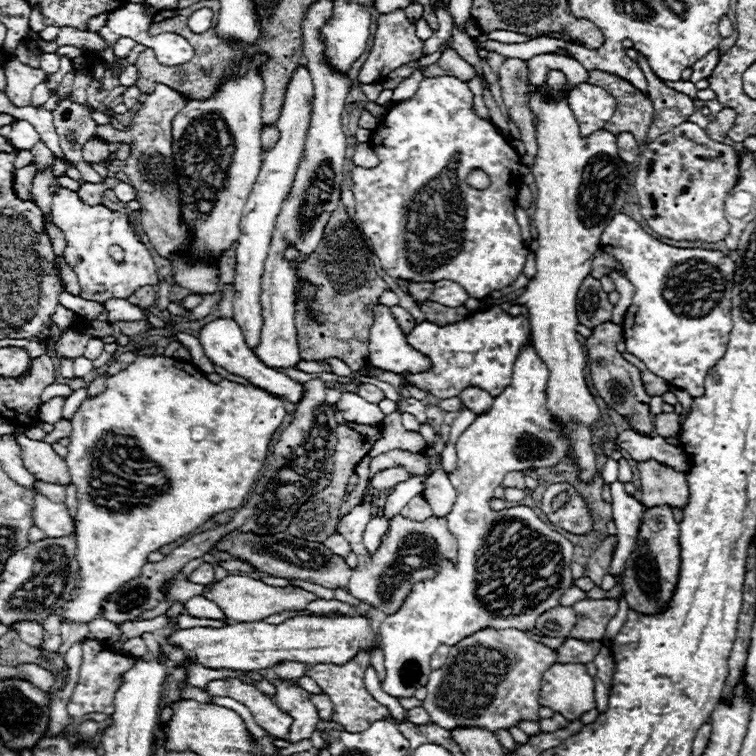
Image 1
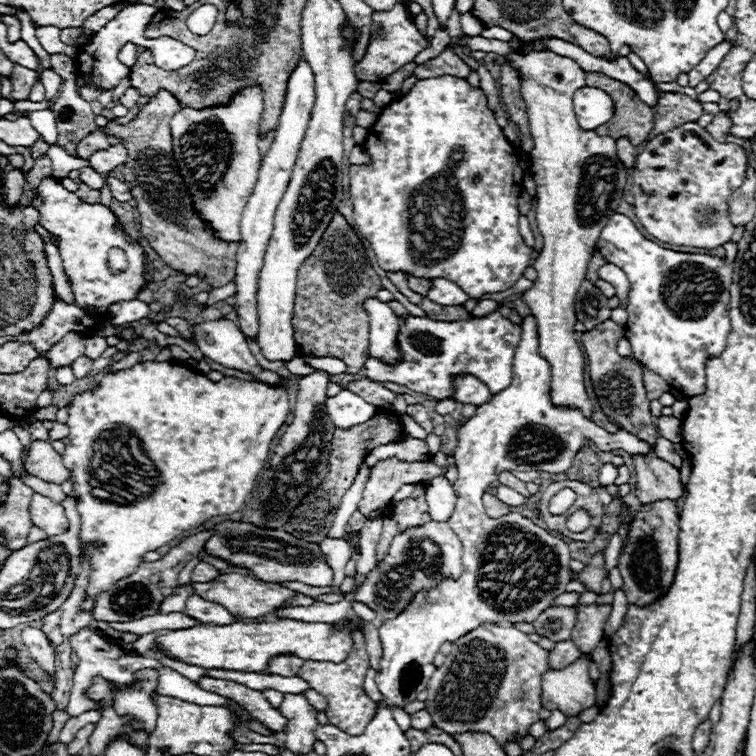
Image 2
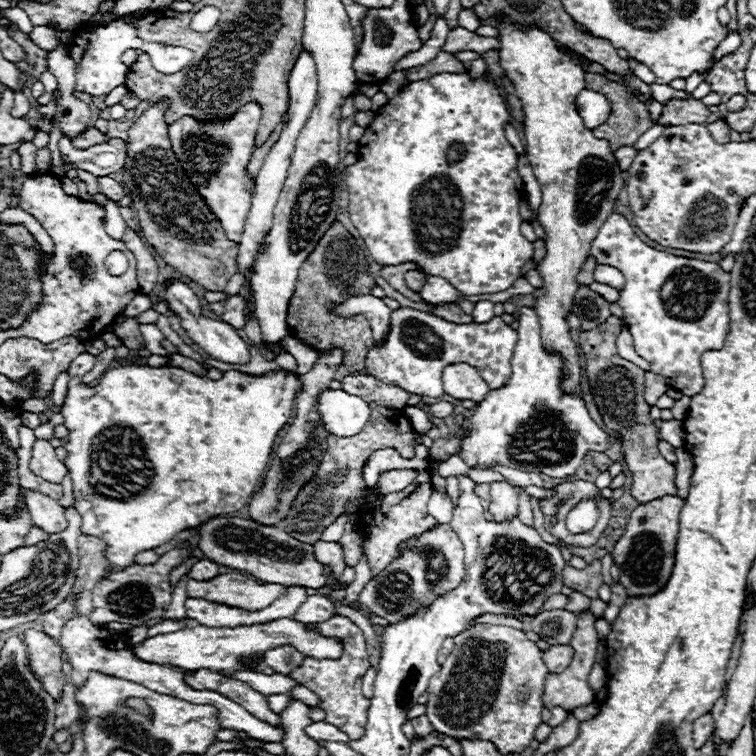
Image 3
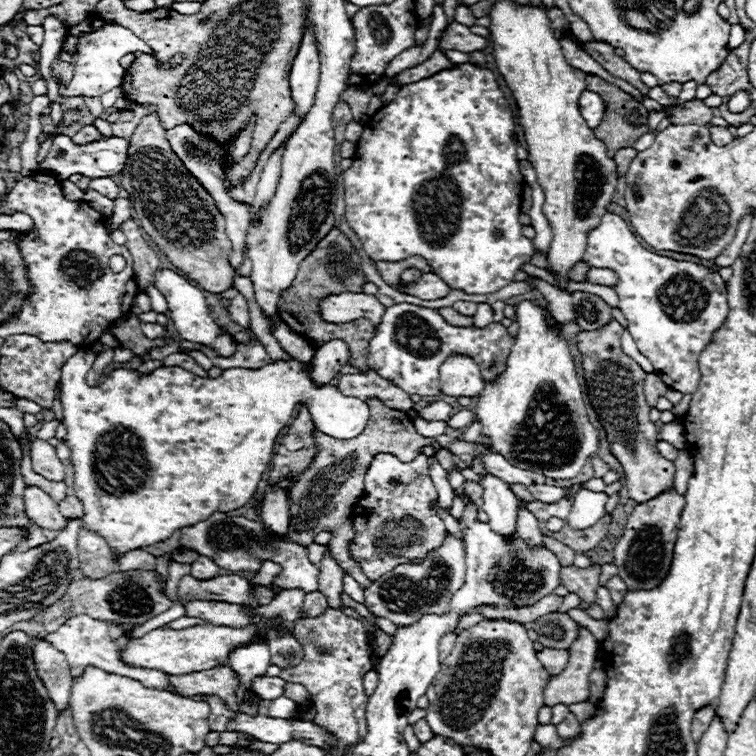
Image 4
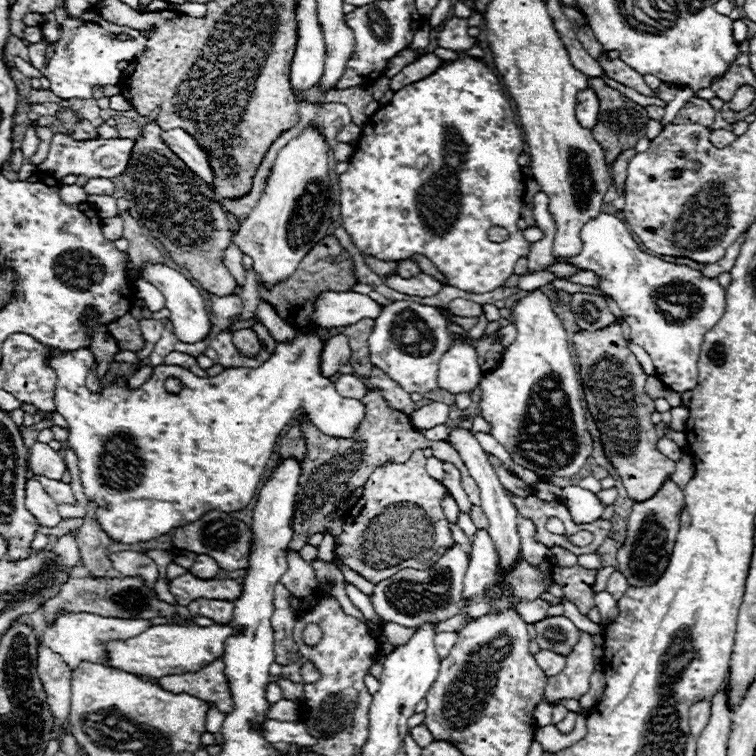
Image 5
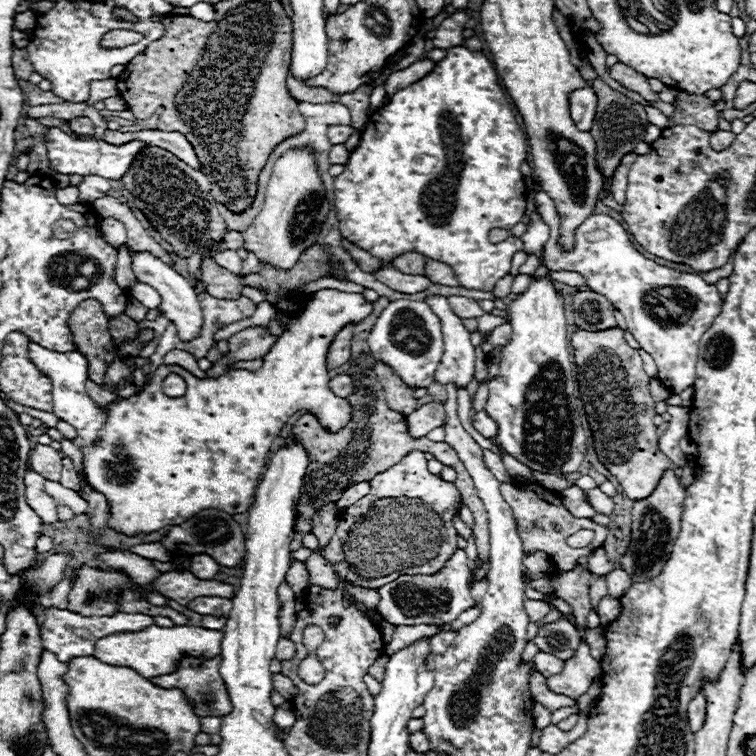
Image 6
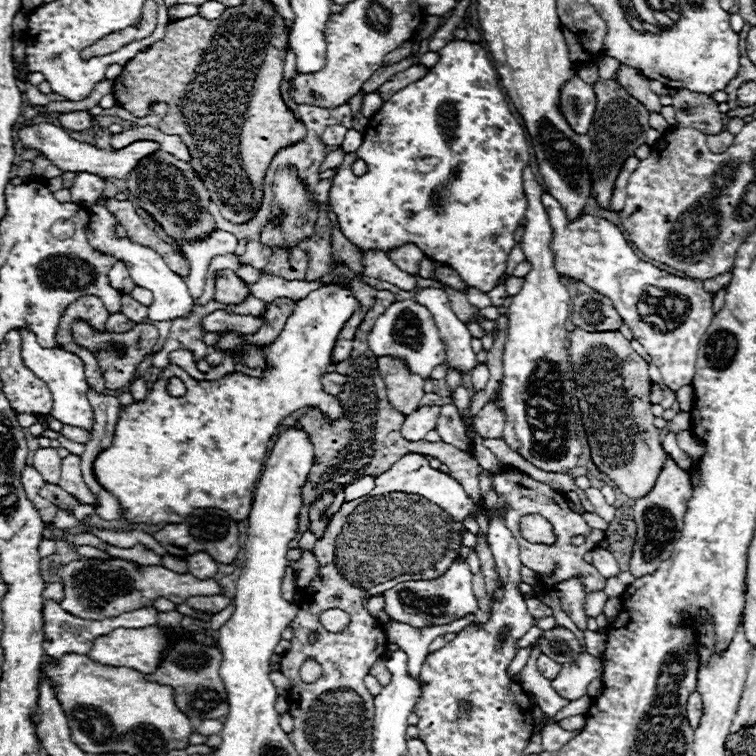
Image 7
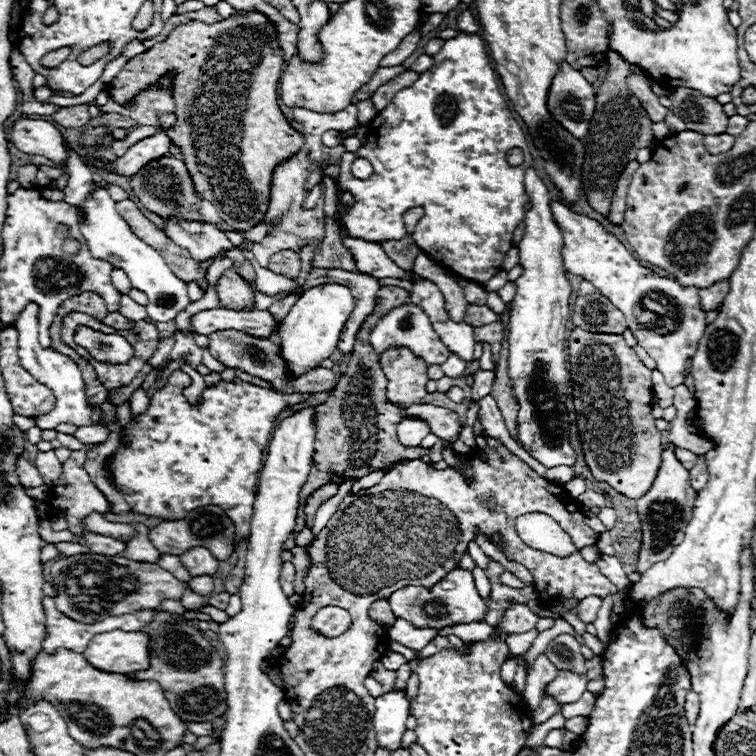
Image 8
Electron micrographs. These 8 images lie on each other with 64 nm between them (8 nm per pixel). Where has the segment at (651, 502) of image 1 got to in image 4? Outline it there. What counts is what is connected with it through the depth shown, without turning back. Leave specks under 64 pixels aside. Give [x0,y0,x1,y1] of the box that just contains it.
[576,320,674,502]

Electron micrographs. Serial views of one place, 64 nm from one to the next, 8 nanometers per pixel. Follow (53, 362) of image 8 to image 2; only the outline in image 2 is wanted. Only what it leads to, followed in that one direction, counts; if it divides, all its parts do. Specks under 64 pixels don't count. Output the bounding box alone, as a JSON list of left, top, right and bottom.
[62,298,398,608]

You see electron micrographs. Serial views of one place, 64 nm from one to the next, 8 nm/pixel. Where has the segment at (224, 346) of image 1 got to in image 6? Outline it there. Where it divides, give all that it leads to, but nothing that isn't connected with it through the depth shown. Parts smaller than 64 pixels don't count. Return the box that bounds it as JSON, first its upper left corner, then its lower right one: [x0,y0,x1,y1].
[130,252,202,340]

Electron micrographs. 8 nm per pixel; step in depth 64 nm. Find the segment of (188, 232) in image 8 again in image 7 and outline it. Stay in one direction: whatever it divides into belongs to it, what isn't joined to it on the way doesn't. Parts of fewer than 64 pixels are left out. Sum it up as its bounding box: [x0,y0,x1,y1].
[182,230,236,298]

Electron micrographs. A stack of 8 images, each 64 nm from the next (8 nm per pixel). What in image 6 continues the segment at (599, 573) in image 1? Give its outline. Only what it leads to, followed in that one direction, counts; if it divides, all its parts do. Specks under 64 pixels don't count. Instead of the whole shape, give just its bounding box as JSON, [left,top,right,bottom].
[552,568,592,628]

